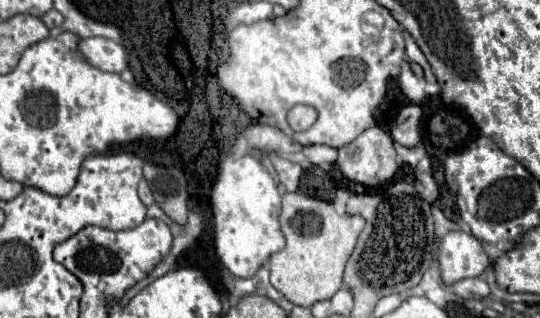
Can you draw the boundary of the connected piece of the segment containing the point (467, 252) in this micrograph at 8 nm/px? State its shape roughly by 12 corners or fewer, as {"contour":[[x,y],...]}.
{"contour":[[447,233],[439,251],[445,285],[491,265],[481,241]]}

